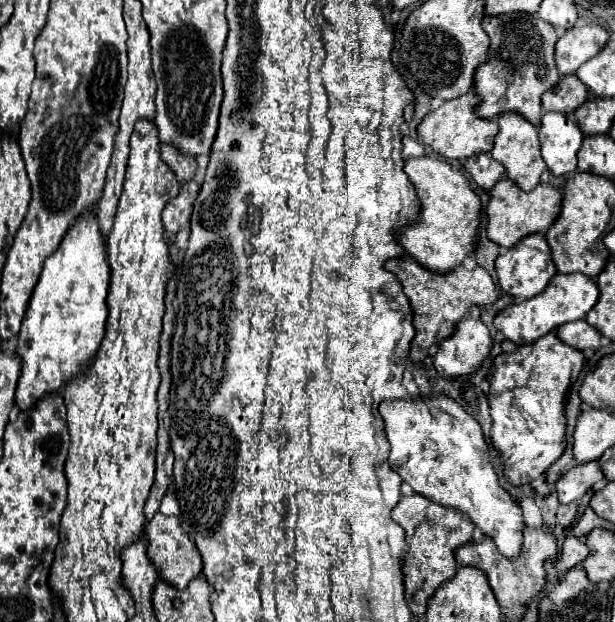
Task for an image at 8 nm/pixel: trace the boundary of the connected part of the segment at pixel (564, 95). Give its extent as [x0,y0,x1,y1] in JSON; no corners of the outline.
[541,76,589,114]

